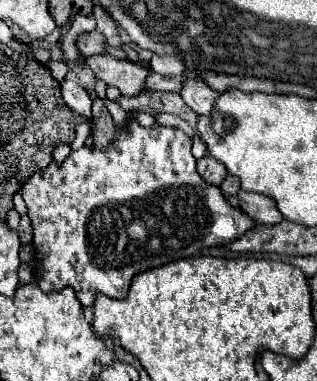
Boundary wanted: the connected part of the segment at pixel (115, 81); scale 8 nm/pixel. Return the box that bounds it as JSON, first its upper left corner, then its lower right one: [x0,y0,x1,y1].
[85,54,149,96]

